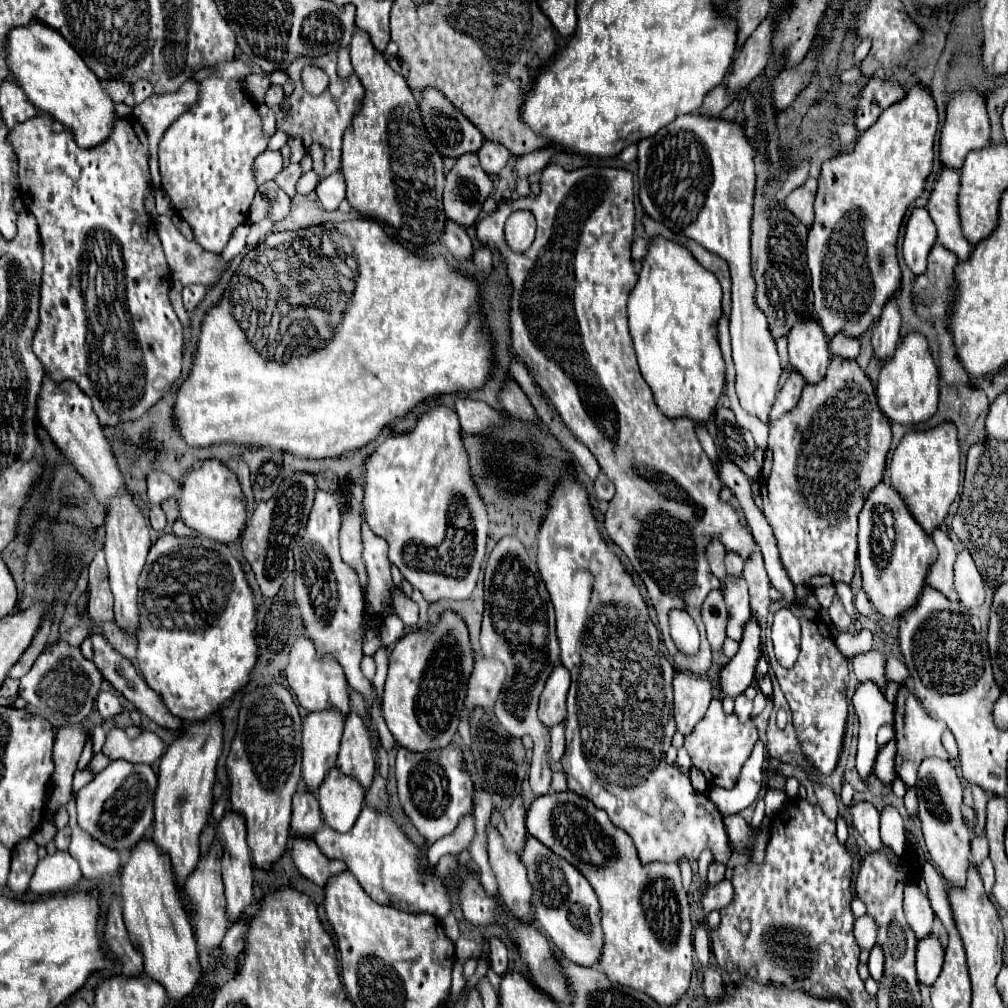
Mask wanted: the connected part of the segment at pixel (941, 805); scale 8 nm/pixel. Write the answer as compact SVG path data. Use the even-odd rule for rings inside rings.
M939 757L923 759L923 763L919 765L917 793L919 793L919 819L923 825L923 837L929 857L947 885L963 887L967 879L967 869L969 865L973 865L973 857L969 851L971 831L967 829L967 823L961 815L963 787L949 761Z

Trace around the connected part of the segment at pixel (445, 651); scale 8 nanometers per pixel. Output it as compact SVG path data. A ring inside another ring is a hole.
M447 611L439 621L419 631L413 631L397 641L389 657L389 675L383 693L383 719L399 747L405 747L409 751L429 751L443 749L451 743L453 735L457 733L471 669L473 669L473 649L469 643L467 627L457 613Z

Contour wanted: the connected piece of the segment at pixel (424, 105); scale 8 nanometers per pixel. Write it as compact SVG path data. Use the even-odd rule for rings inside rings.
M425 87L419 97L419 109L425 119L425 129L429 131L429 139L443 157L457 159L465 153L475 153L481 147L483 135L477 131L477 127L473 127L473 123L469 123L469 119L465 119L465 115L461 115L461 111L457 111L457 107L451 107L449 99L445 99L441 91Z

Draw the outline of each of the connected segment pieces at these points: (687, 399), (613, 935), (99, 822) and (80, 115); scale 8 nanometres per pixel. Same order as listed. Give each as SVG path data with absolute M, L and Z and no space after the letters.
M657 235L655 241L649 241L649 253L647 253L647 257L643 261L643 269L639 273L639 281L637 281L635 289L629 295L629 329L631 329L633 343L635 343L641 375L647 381L649 389L653 391L655 403L657 403L659 411L665 413L665 417L687 417L693 423L707 423L709 417L713 415L713 411L717 407L717 401L721 397L723 379L725 379L725 369L723 369L725 363L723 363L723 355L721 355L721 349L719 349L719 341L717 341L717 321L719 321L719 317L721 317L721 285L719 285L717 277L711 271L707 271L701 265L697 265L695 259L691 257L691 253L683 251L681 245L673 245L673 241L667 241L661 235Z
M563 791L563 793L547 793L533 801L527 811L527 833L547 845L553 853L561 855L573 867L577 867L585 879L595 889L601 903L601 925L605 931L605 947L599 961L601 971L617 985L633 987L649 997L653 997L663 1007L673 1007L689 987L691 969L693 969L693 925L691 925L691 905L689 891L683 889L681 871L677 863L669 863L669 877L665 879L665 891L645 891L651 887L649 869L639 861L637 849L631 837L615 827L605 811L597 809L585 797Z
M125 759L111 761L95 779L77 793L77 821L83 831L103 845L129 851L143 837L149 835L153 823L153 799L157 789L157 775L147 763L129 763Z
M33 21L29 27L17 27L7 37L7 63L17 85L27 93L31 103L51 119L71 129L79 147L97 147L109 137L115 123L115 103L103 91L101 81L73 51L73 47L43 23Z

